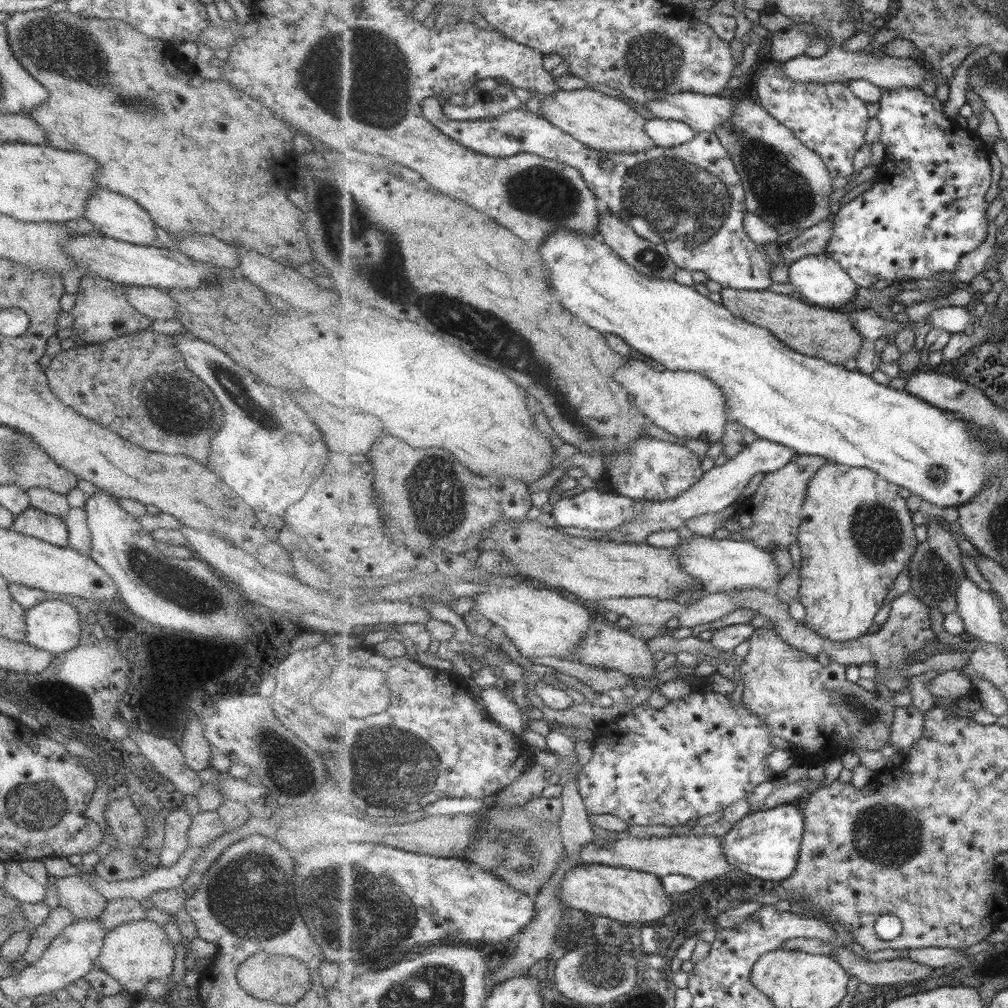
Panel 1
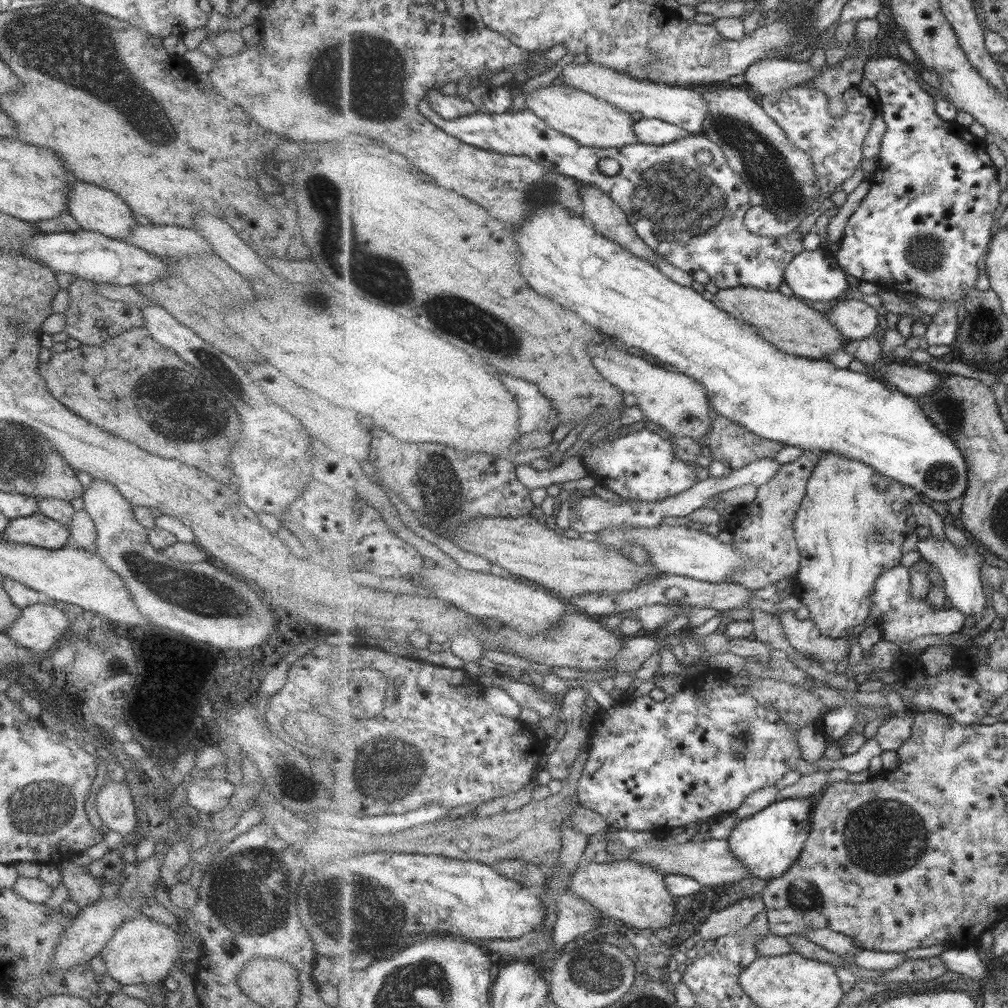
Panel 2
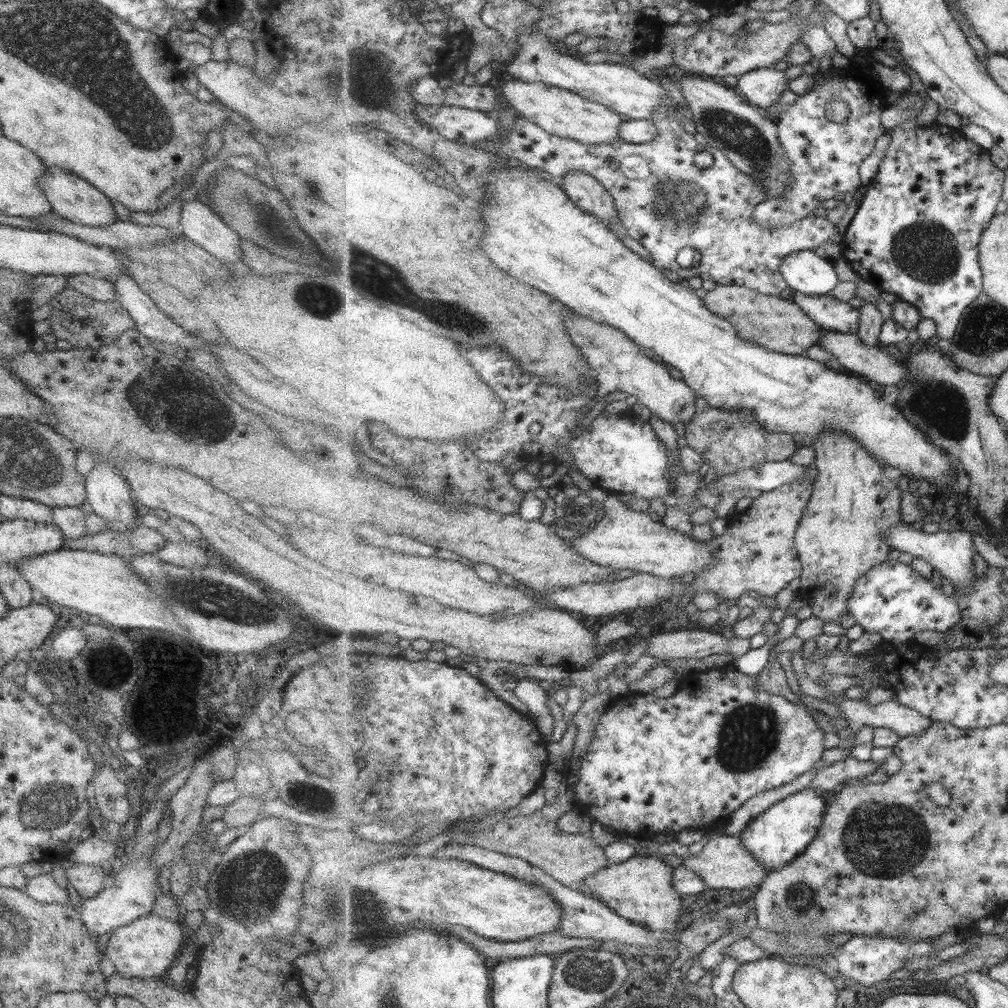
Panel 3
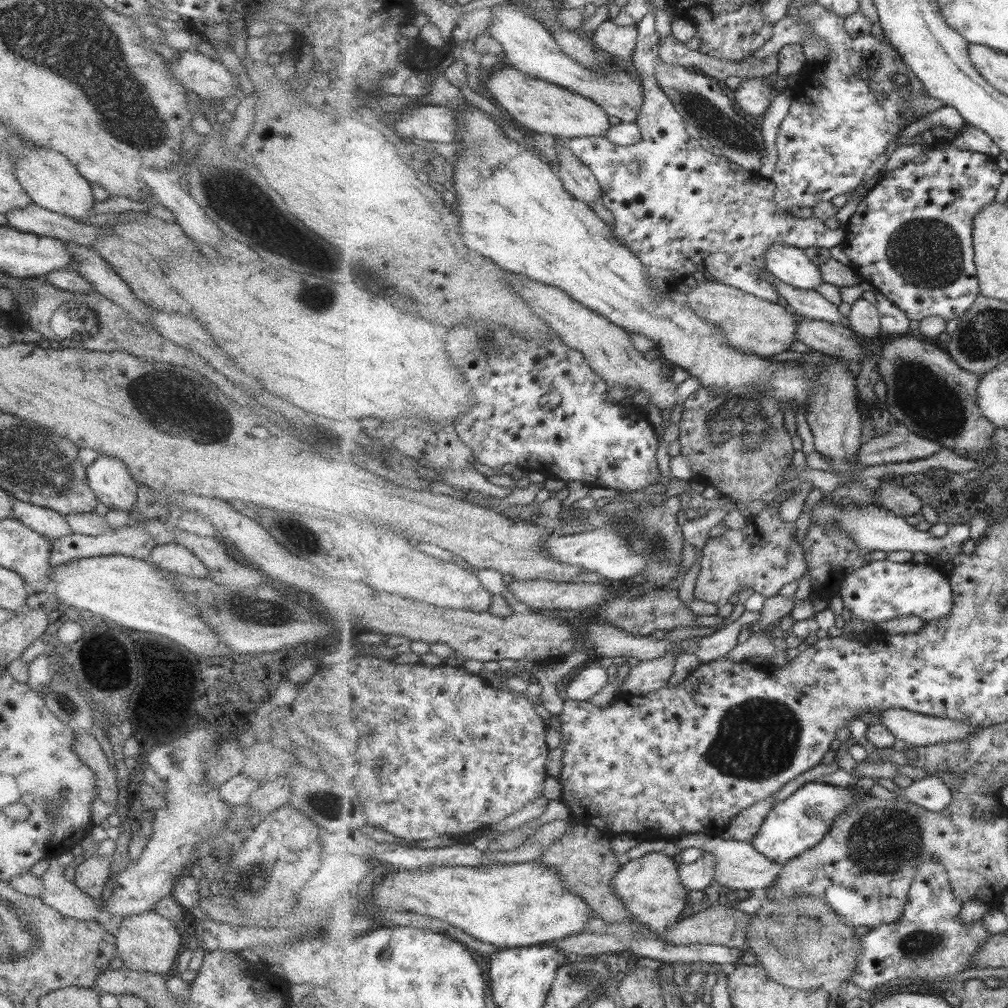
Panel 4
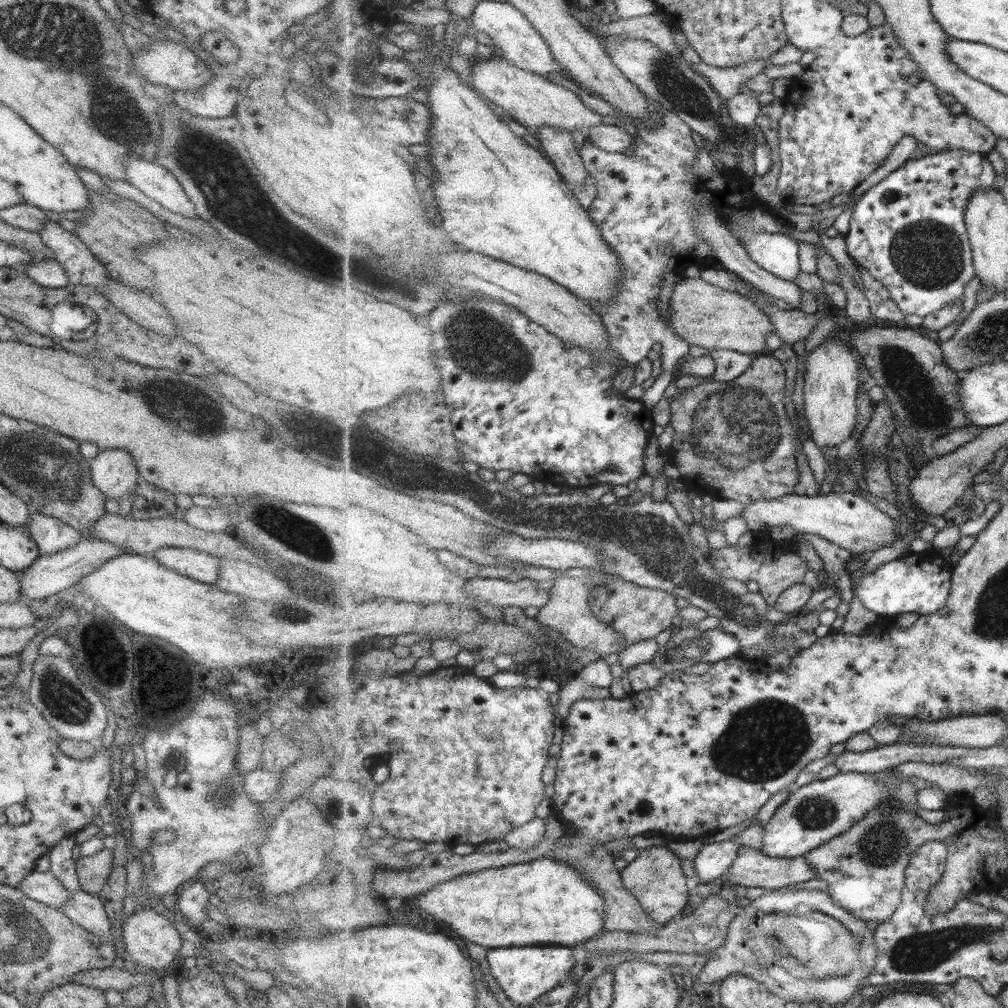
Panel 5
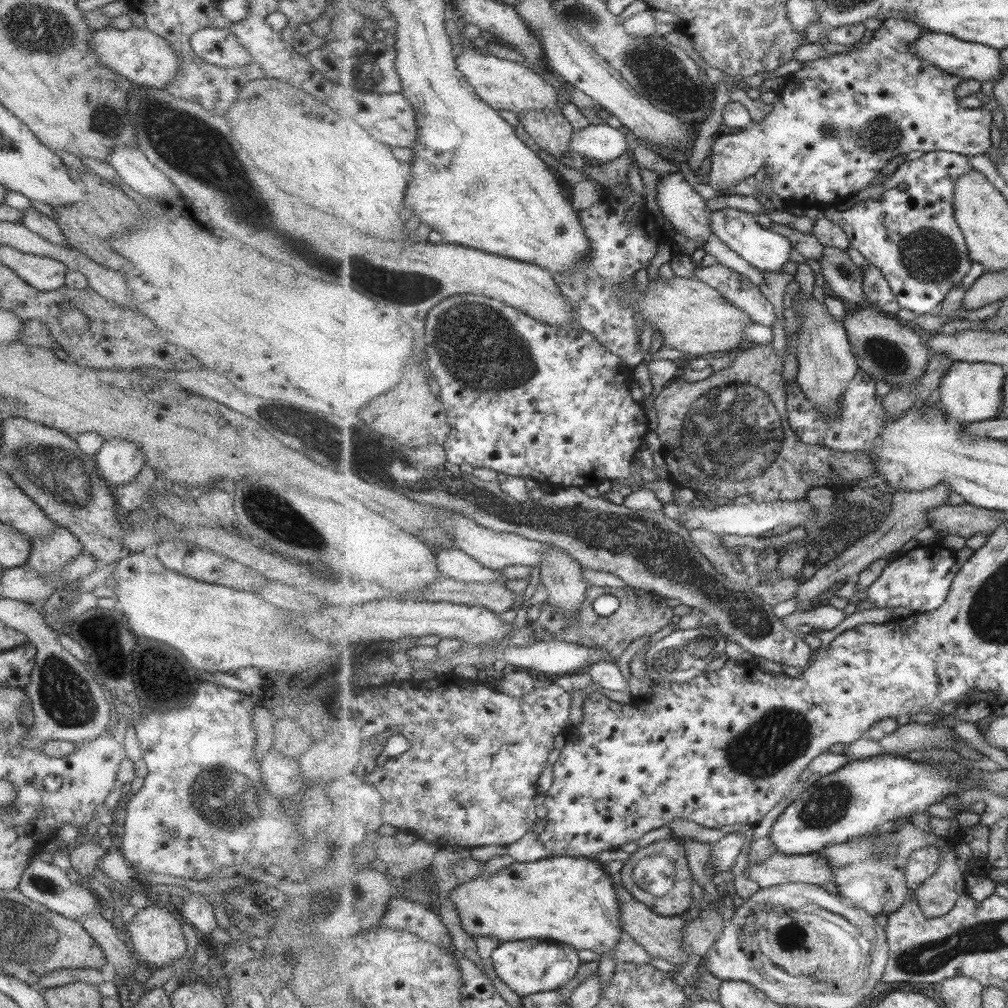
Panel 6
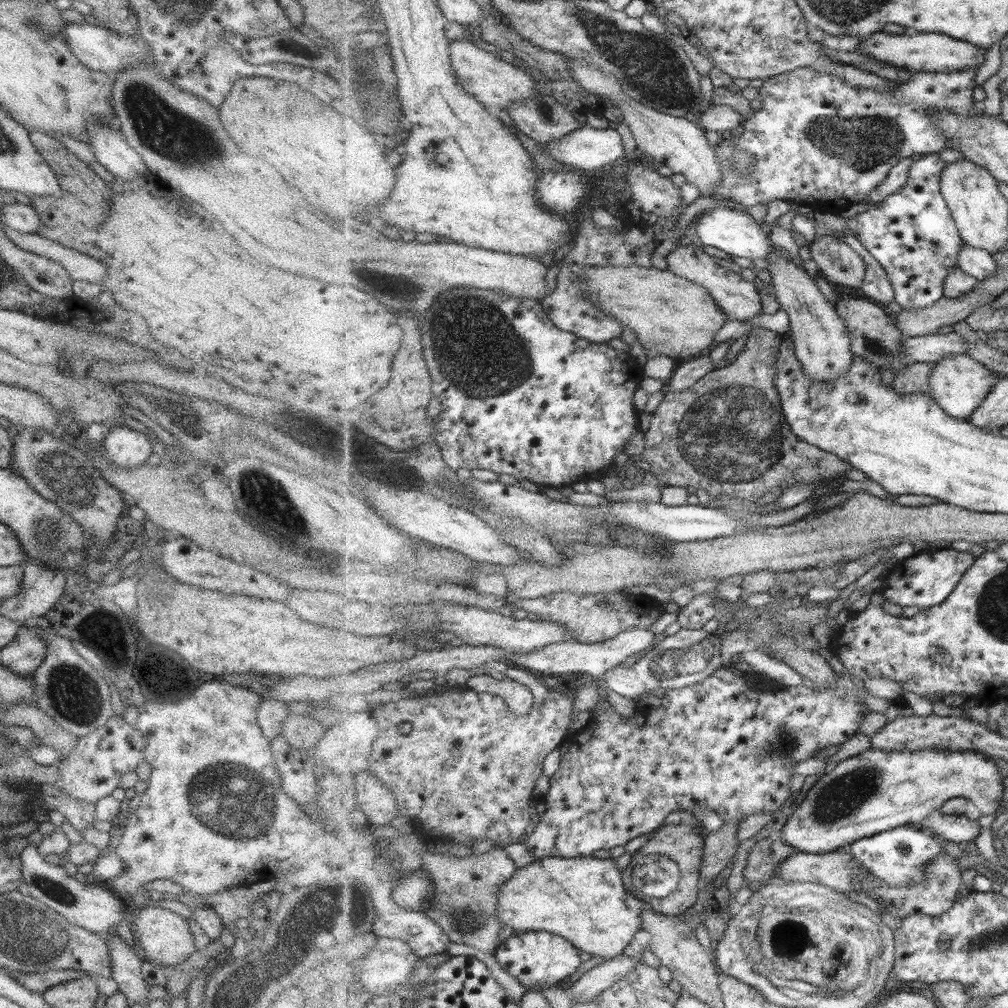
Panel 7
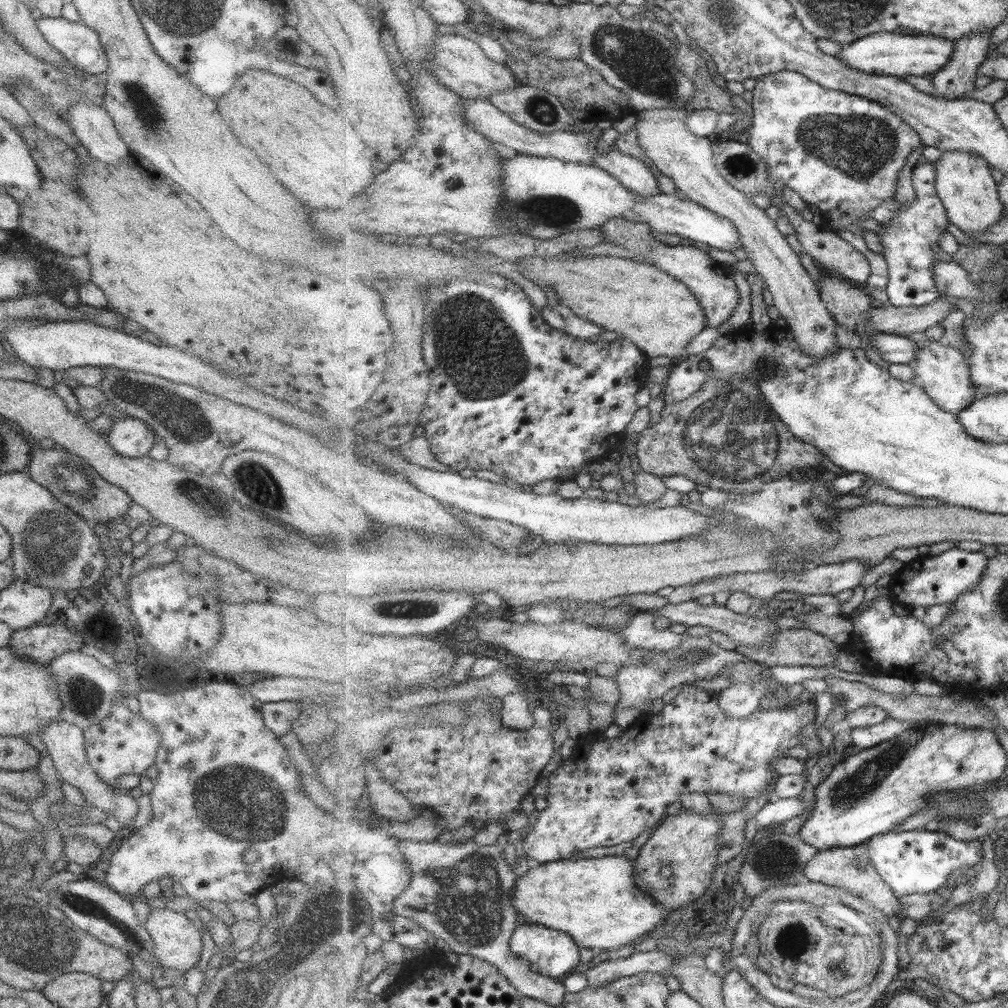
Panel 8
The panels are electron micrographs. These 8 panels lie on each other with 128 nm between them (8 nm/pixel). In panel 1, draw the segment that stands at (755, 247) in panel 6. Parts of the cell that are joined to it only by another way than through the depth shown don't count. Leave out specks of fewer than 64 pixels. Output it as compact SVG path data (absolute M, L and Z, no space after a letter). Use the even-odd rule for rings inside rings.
M825 253L810 254L800 258L796 263L787 266L787 270L789 282L795 290L805 296L811 304L824 309L852 301L859 288L858 284L843 270L843 267Z

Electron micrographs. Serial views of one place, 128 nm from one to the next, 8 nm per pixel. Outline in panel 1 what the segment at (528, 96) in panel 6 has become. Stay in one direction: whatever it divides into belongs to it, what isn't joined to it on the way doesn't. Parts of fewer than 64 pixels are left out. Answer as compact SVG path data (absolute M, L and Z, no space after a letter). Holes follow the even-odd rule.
M559 89L555 94L545 95L540 112L549 122L572 134L579 142L595 150L613 153L649 150L656 146L654 139L645 132L649 119L643 118L620 99L591 89L572 91Z

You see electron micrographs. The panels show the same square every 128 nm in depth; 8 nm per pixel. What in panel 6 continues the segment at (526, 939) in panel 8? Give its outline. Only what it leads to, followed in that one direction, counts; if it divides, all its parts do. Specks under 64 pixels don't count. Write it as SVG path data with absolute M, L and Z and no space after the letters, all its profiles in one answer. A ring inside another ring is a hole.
M513 940L502 942L491 954L495 973L520 998L547 991L558 991L565 986L580 969L583 963L579 952L565 942L531 940Z

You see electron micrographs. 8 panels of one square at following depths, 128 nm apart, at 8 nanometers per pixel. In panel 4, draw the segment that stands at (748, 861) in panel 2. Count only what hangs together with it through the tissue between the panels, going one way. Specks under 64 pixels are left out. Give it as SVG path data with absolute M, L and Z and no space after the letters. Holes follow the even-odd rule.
M818 780L805 783L791 796L775 804L762 829L752 840L753 846L767 858L785 866L793 858L823 842L837 817L848 812L856 804L857 797L863 796L862 789L854 786L841 787Z

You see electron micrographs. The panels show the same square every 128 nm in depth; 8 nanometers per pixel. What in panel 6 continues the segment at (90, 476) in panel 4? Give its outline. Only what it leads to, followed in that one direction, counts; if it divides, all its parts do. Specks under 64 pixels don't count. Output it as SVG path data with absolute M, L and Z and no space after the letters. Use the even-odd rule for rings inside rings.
M113 437L102 441L94 461L100 477L114 489L134 480L144 466L145 454L136 442Z

